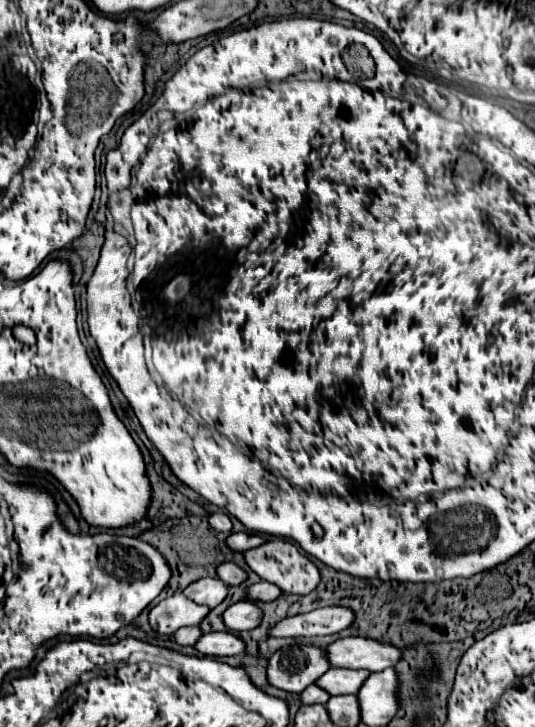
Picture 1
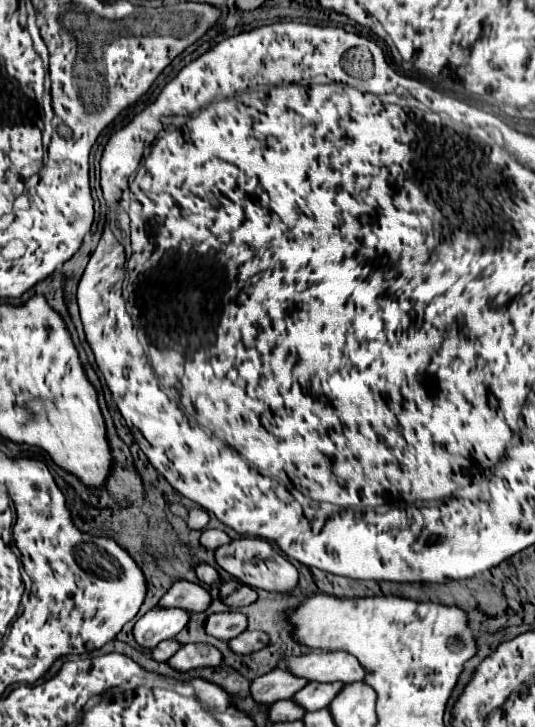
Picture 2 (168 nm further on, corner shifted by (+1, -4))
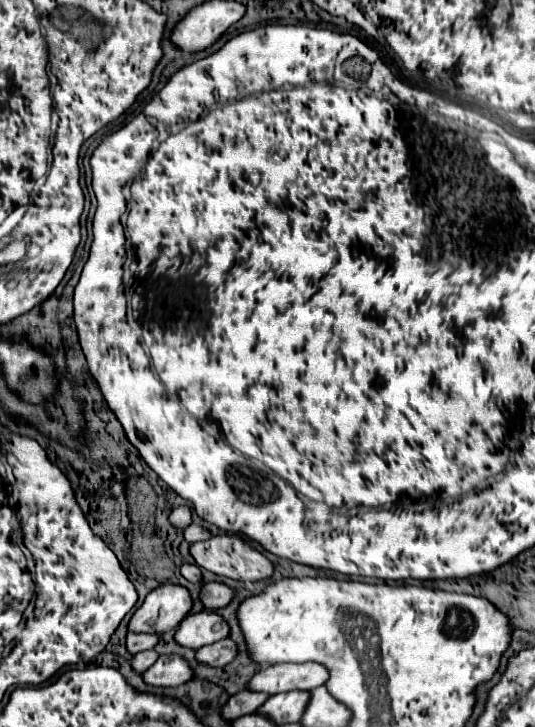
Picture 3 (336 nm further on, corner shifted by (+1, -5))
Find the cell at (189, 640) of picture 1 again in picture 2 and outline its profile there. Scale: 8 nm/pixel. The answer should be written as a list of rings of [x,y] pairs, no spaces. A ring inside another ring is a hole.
[[[167,639],[167,641],[161,641],[153,651],[151,651],[151,659],[155,661],[167,661],[169,657],[173,657],[173,653],[179,649],[179,643],[173,641],[173,639]]]

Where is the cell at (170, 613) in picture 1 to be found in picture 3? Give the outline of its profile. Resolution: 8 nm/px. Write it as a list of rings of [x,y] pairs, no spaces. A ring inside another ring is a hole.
[[[129,632],[127,634],[127,650],[131,654],[143,652],[143,650],[151,650],[159,644],[161,634],[137,634],[137,632]]]

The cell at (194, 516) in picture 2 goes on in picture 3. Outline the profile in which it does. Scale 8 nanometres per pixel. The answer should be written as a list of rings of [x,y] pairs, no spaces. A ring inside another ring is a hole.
[[[179,506],[175,508],[171,514],[169,514],[169,522],[175,526],[175,528],[185,528],[189,526],[193,520],[191,520],[191,508],[189,506]]]

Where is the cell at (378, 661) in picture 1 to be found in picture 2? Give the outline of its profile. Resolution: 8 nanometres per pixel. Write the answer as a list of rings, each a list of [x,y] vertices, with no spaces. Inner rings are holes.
[[[313,651],[287,661],[285,667],[295,677],[319,683],[333,683],[333,681],[353,683],[353,681],[363,681],[365,677],[365,669],[361,669],[361,663],[353,655],[343,651],[335,653]]]

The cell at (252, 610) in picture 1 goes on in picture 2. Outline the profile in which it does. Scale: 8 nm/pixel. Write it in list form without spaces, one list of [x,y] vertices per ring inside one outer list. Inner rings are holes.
[[[239,611],[213,613],[205,621],[205,633],[221,641],[229,641],[239,633],[243,633],[245,629],[247,629],[247,617]]]

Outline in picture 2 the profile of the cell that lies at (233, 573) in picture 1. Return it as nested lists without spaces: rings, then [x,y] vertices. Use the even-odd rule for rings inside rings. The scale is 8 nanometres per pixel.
[[[203,563],[195,567],[195,575],[197,575],[197,579],[199,579],[201,583],[207,583],[207,585],[219,581],[219,573],[217,573],[211,565],[203,565]]]

